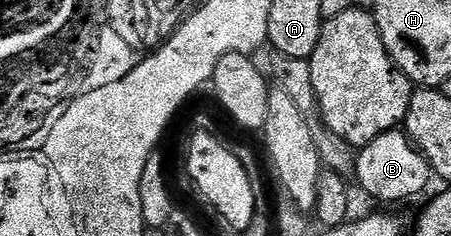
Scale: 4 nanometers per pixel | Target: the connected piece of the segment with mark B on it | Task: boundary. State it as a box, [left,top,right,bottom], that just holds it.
[354,130,433,203]

